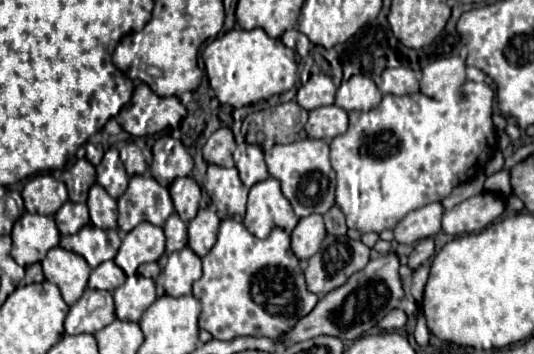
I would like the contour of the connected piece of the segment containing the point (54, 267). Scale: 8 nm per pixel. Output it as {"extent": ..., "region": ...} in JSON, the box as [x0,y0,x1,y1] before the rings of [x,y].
{"extent":[42,247,90,305],"region":[[[54,247],[48,251],[48,255],[42,261],[42,269],[44,269],[44,277],[50,283],[58,285],[62,299],[68,305],[80,299],[90,277],[90,267],[84,261],[84,257],[66,251],[62,247]]]}

